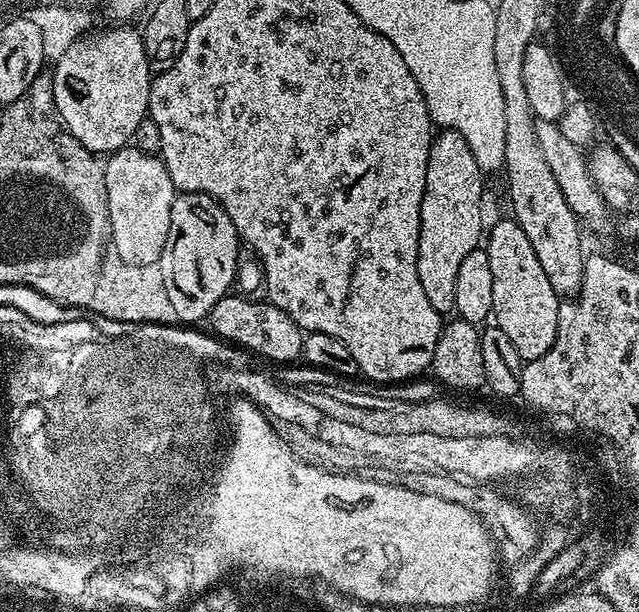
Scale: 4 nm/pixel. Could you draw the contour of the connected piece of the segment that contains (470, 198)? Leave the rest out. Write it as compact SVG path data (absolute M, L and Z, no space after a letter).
M442 130L439 135L439 138L437 135L430 144L428 172L426 173L426 187L424 188L424 200L420 204L418 279L420 280L420 288L424 288L424 296L428 296L428 304L432 304L432 308L436 308L436 312L438 314L450 316L454 314L454 305L456 304L456 272L460 268L460 263L464 260L464 256L468 256L468 252L479 249L480 243L484 238L484 226L482 230L482 181L484 181L484 175L482 170L476 164L476 156L472 156L472 148L468 148L468 140L464 140L464 136L460 136L460 132L456 132L455 130Z

